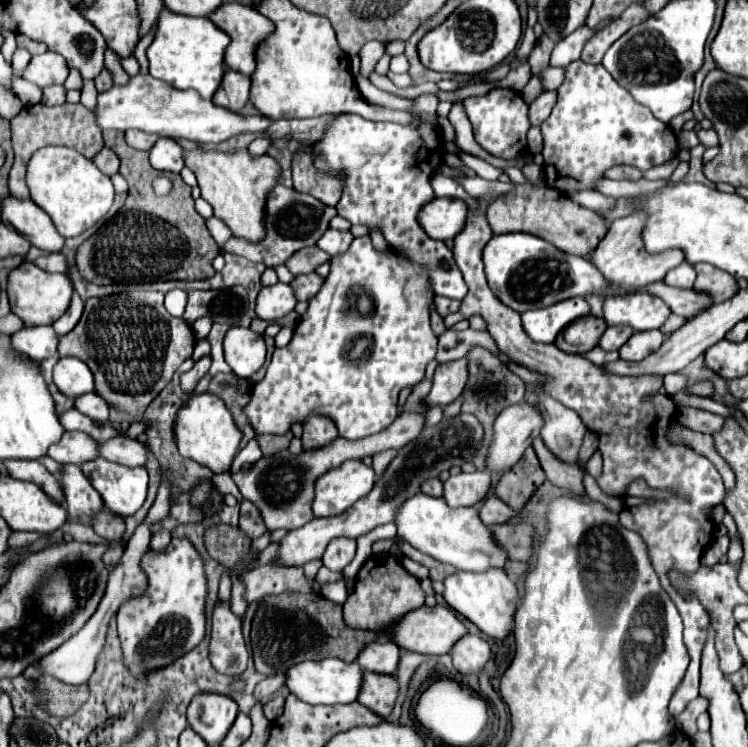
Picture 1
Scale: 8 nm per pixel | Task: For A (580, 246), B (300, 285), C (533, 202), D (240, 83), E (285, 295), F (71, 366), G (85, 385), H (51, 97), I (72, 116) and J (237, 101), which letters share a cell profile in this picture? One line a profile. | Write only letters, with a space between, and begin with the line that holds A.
A C
B
D J
E
F G
H
I

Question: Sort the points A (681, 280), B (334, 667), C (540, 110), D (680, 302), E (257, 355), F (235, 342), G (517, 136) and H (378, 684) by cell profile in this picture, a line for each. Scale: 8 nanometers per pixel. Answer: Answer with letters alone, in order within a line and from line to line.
A
B
C
D
E F
G
H

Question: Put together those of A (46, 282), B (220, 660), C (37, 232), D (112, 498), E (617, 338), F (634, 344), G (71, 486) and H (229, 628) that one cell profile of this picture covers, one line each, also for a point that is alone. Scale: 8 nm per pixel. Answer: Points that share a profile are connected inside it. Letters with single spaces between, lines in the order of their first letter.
A
B H
C
D
E
F
G

